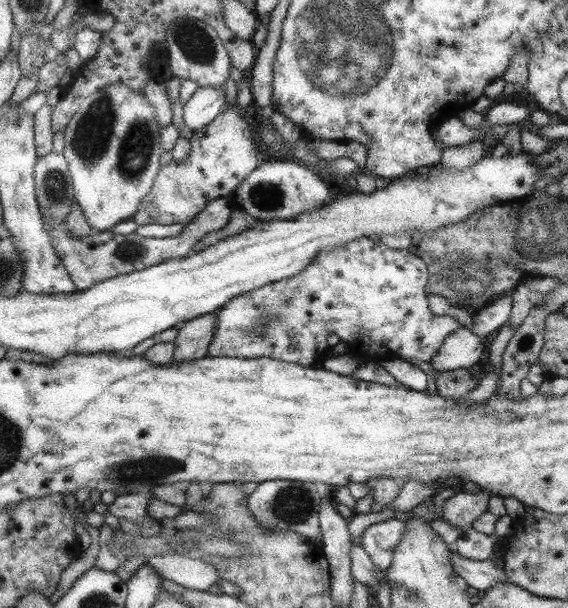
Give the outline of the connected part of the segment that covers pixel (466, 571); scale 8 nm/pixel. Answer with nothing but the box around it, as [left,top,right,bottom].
[451,547,508,591]

